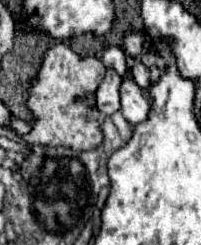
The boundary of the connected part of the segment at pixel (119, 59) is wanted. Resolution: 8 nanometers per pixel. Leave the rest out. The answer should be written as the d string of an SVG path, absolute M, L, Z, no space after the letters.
M109 48L107 54L103 54L103 64L105 64L107 68L113 68L119 76L125 76L125 72L127 72L125 54L117 52L117 48Z

